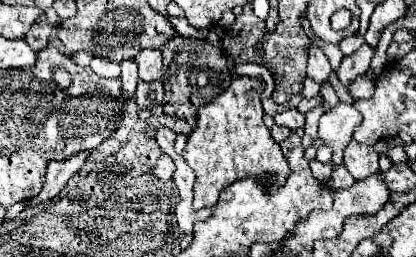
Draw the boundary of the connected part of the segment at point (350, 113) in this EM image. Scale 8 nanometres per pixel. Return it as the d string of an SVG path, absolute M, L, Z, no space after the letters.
M339 102L321 116L319 138L327 142L327 146L333 150L333 166L339 166L343 162L343 148L347 140L351 140L353 128L361 124L361 120L361 112L355 110L353 104L345 102Z

